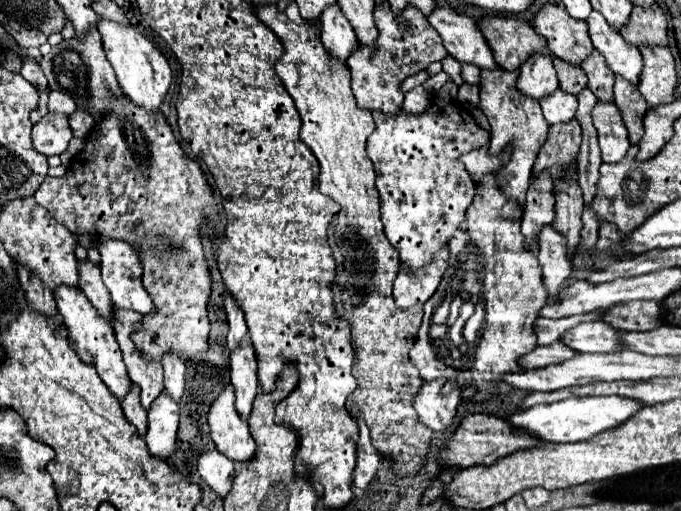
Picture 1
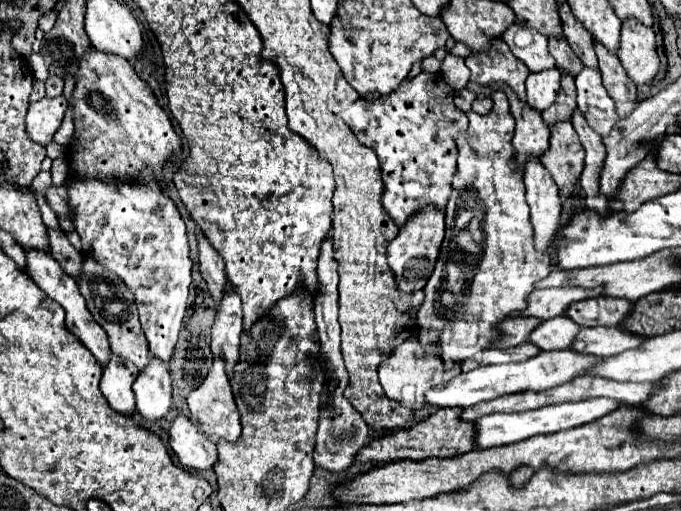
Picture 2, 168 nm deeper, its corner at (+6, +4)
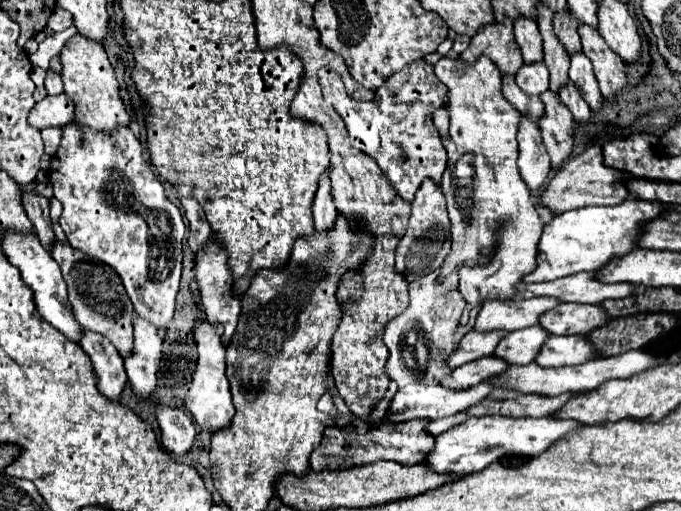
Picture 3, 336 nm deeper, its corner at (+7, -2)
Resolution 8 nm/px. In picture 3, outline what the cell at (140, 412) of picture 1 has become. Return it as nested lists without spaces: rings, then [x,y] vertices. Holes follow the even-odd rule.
[[[86,330],[86,338],[82,338],[80,346],[94,364],[94,370],[98,374],[98,390],[108,400],[118,402],[128,382],[124,358],[118,354],[114,344],[106,336],[92,330]]]

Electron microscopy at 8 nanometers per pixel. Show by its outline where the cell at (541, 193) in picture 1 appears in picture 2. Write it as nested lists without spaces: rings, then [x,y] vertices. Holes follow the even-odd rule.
[[[501,88],[501,90],[507,94],[507,100],[511,104],[511,114],[517,120],[513,146],[517,150],[517,164],[523,170],[527,156],[531,156],[531,154],[541,156],[547,150],[549,128],[547,128],[547,124],[543,124],[541,112],[535,112],[535,108],[531,108],[523,100],[519,100],[519,96],[515,96],[515,92],[511,92],[511,88]]]

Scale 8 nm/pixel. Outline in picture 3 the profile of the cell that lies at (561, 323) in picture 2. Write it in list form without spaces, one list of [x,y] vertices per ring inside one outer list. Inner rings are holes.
[[[530,326],[516,332],[510,332],[502,338],[502,344],[496,348],[496,356],[504,358],[510,364],[526,366],[536,360],[538,352],[542,350],[544,342],[550,338],[550,332],[542,326]]]

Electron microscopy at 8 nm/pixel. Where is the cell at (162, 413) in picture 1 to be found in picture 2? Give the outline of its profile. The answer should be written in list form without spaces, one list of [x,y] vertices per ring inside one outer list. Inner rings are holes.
[[[151,358],[135,378],[135,406],[145,420],[159,420],[171,408],[171,378],[167,364]]]

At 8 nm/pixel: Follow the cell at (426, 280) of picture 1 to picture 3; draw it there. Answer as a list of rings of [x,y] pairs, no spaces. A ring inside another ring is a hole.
[[[426,180],[416,192],[416,198],[412,202],[412,216],[408,230],[396,246],[396,270],[406,278],[408,284],[412,284],[414,280],[434,272],[442,264],[448,250],[450,250],[450,220],[444,204],[444,194],[440,186]]]

